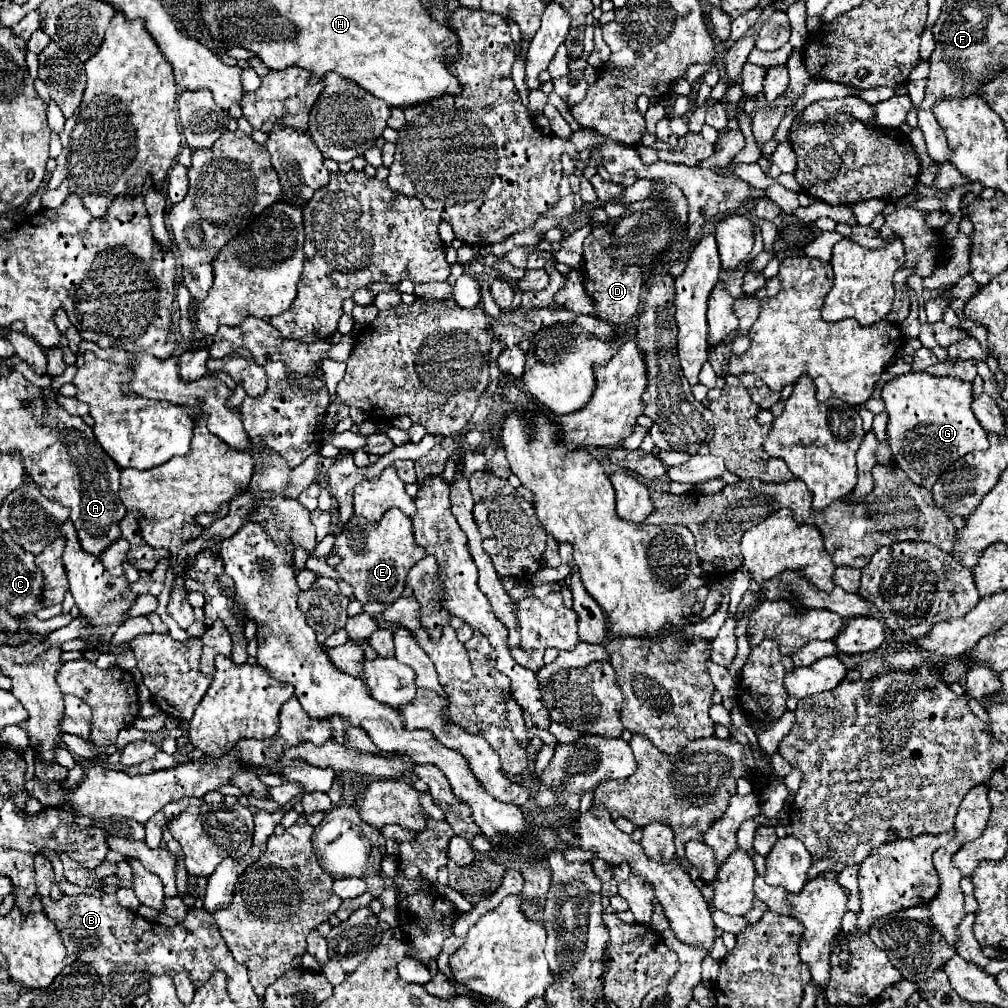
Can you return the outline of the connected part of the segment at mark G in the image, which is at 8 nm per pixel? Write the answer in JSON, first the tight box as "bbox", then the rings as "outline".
{"bbox":[881,372,989,488],"outline":[[[927,372],[895,376],[881,390],[889,414],[887,438],[895,464],[911,478],[913,484],[933,488],[941,476],[941,466],[953,464],[973,450],[987,450],[989,440],[983,426],[971,412],[971,384],[959,378],[939,378]]]}

